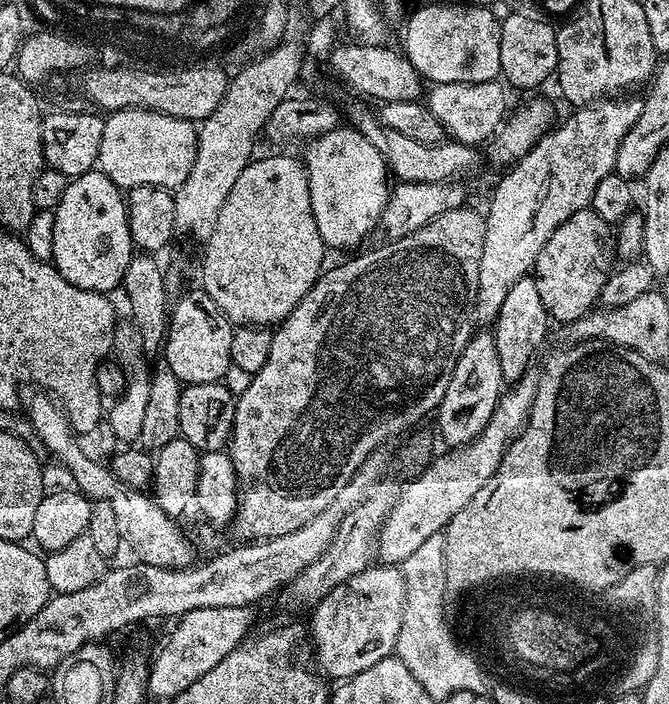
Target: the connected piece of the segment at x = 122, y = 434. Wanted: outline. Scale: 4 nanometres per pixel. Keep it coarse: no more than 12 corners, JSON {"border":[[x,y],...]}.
{"border":[[117,323],[101,397],[122,394],[106,424],[122,444],[141,434],[151,371],[142,336]]}

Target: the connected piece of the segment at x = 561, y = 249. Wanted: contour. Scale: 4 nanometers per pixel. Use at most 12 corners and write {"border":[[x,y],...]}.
{"border":[[578,210],[542,246],[542,306],[575,325],[617,259],[613,225]]}

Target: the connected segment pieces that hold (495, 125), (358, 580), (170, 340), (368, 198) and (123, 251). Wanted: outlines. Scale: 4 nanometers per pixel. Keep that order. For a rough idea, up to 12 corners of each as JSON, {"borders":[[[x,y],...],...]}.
{"borders":[[[499,79],[433,83],[426,103],[455,143],[491,141],[506,119]],[[370,566],[310,612],[319,671],[343,682],[393,655],[401,569]],[[203,290],[170,308],[163,363],[223,381],[234,325]],[[357,128],[307,145],[318,234],[360,244],[380,223],[390,173]],[[71,177],[54,209],[51,263],[112,294],[133,255],[122,189]]]}

